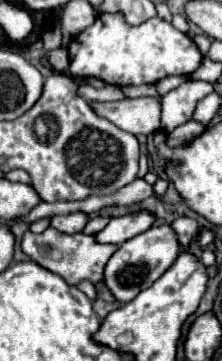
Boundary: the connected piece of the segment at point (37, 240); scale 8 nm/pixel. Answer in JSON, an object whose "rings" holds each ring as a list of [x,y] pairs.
{"rings":[[[48,227],[40,235],[26,231],[22,237],[22,251],[32,261],[42,265],[44,269],[60,275],[68,285],[78,285],[82,279],[88,279],[92,283],[100,283],[102,275],[104,275],[104,265],[116,249],[118,249],[116,245],[100,247],[100,243],[92,243],[92,235],[82,235],[82,233],[64,235],[60,231],[52,231],[52,227]]]}

